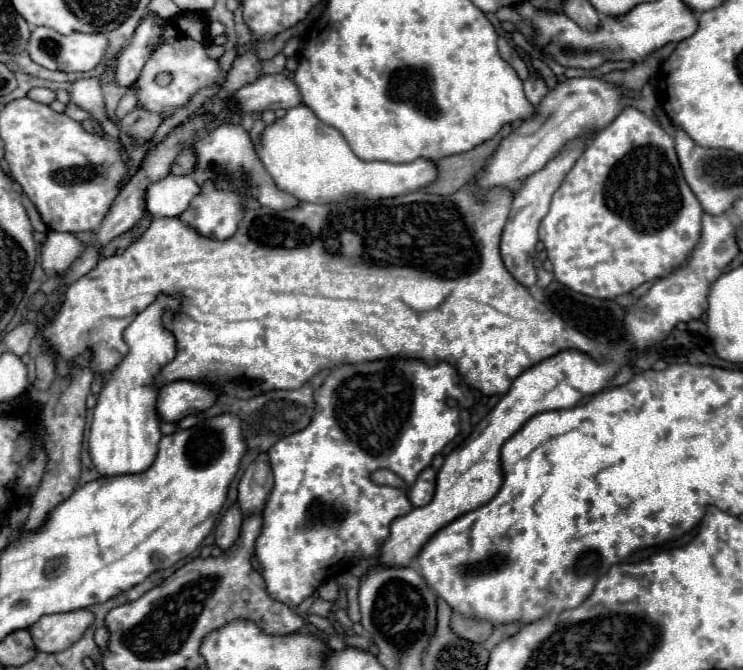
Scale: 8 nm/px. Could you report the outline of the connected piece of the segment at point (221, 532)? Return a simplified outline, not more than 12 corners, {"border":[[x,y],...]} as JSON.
{"border":[[231,506],[215,530],[217,546],[227,552],[239,538],[243,514]]}

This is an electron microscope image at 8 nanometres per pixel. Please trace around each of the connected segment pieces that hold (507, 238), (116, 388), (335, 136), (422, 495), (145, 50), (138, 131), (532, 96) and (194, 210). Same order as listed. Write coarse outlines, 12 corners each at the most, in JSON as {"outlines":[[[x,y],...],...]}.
{"outlines":[[[567,144],[513,198],[501,258],[515,280],[535,284],[537,226],[553,192],[585,150]],[[159,296],[93,410],[99,476],[145,472],[161,432],[153,376],[175,356]],[[305,104],[255,150],[299,202],[395,198],[437,176],[431,160],[357,158]],[[425,468],[407,496],[413,506],[425,506],[435,492],[437,472]],[[141,20],[117,60],[117,84],[131,88],[161,46],[167,20]],[[141,104],[121,120],[121,132],[149,140],[165,120]],[[529,76],[525,96],[533,106],[549,90],[541,78]],[[205,184],[179,218],[203,236],[227,240],[247,194]]]}

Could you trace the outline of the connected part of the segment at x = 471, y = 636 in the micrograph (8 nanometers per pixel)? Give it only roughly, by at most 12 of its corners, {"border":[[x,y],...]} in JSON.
{"border":[[451,616],[451,630],[469,642],[481,644],[493,626],[483,620]]}

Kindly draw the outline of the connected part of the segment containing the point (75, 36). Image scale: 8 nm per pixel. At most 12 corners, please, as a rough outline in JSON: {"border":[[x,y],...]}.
{"border":[[33,28],[31,60],[47,70],[99,66],[109,34]]}

